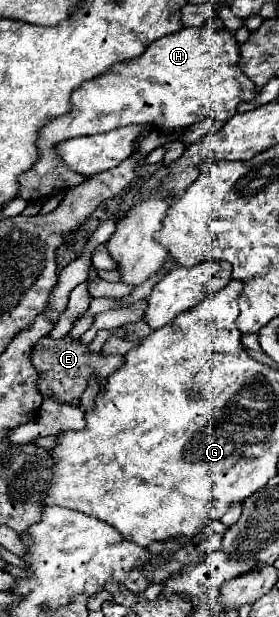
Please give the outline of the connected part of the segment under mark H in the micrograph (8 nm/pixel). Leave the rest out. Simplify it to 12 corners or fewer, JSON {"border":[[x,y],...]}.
{"border":[[186,27],[72,93],[18,197],[76,187],[56,143],[226,123],[256,87],[234,31]]}

